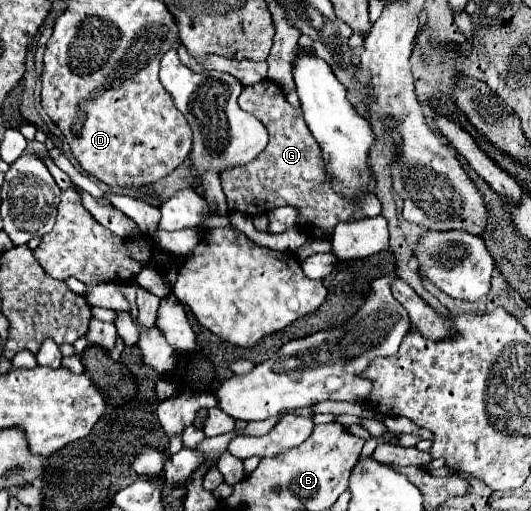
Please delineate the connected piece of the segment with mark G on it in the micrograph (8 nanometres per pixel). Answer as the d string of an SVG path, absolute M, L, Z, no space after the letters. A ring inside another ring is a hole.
M264 79L260 83L244 87L238 105L262 121L262 125L270 135L270 141L266 149L250 165L236 167L222 175L224 183L222 191L226 195L228 209L242 211L254 217L282 205L294 205L300 209L300 221L298 221L300 229L304 229L306 235L312 239L328 239L328 241L332 239L334 227L340 221L350 221L350 219L356 221L380 213L380 201L370 193L368 197L362 199L364 203L358 205L350 205L338 193L332 193L326 171L322 169L320 145L314 141L308 125L304 123L302 111L294 109L286 101L282 89L274 81Z

